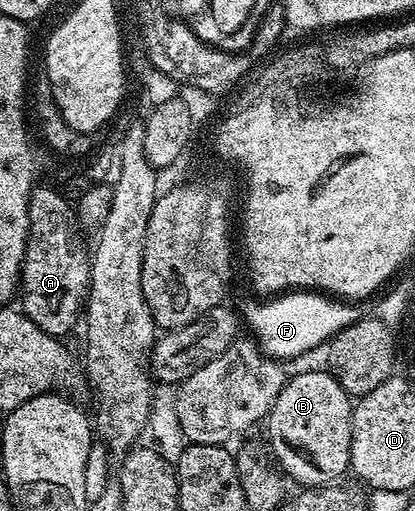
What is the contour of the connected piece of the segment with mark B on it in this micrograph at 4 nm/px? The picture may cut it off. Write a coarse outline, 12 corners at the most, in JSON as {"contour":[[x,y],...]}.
{"contour":[[325,369],[290,376],[265,428],[310,487],[351,462],[350,395]]}

